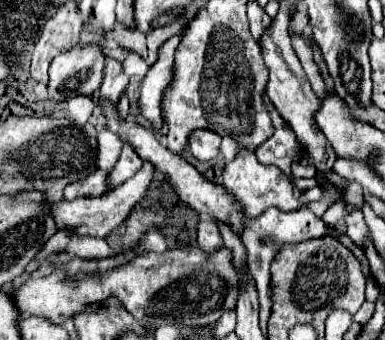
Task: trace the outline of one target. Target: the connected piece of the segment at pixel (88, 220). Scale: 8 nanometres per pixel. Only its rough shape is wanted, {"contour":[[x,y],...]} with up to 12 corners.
{"contour":[[152,163],[102,197],[50,205],[58,229],[106,237],[146,195]]}

